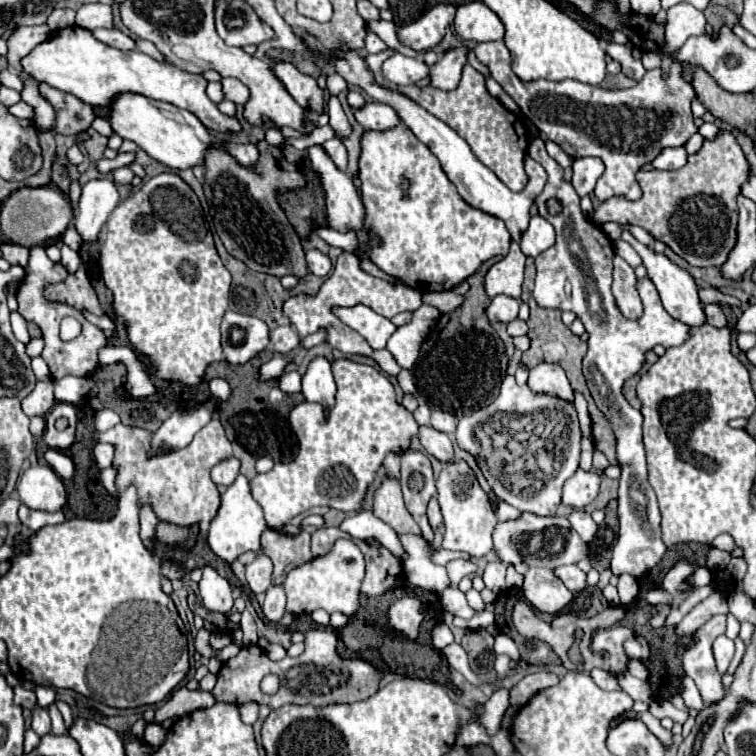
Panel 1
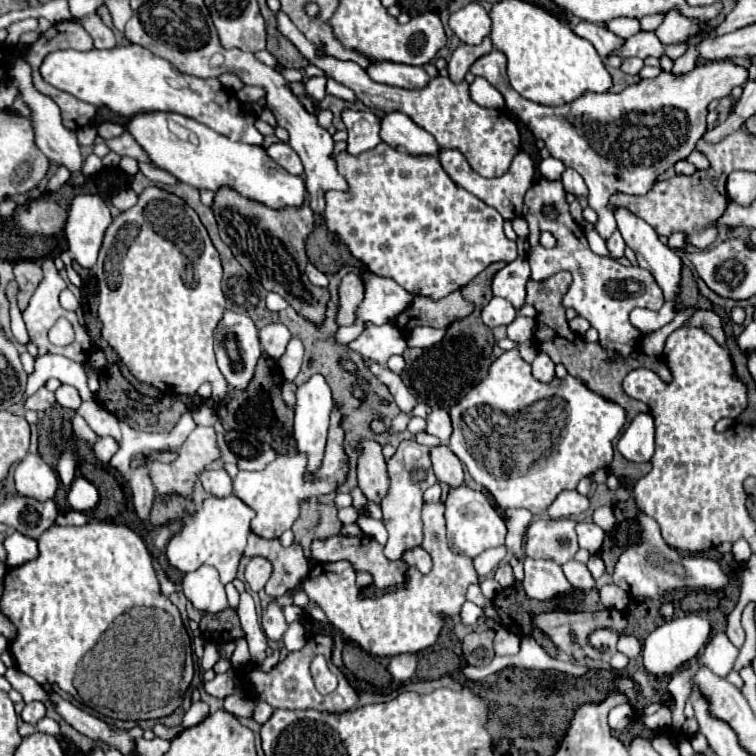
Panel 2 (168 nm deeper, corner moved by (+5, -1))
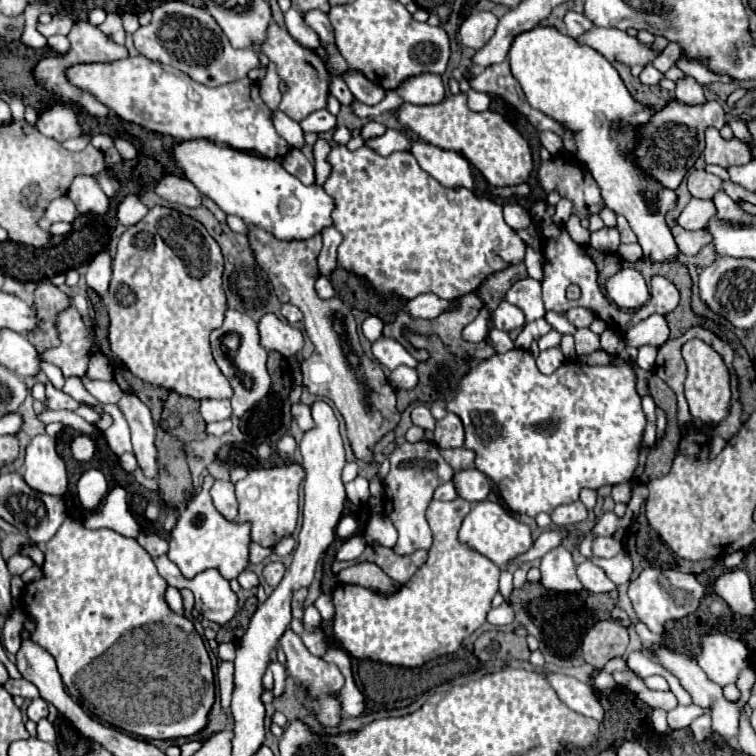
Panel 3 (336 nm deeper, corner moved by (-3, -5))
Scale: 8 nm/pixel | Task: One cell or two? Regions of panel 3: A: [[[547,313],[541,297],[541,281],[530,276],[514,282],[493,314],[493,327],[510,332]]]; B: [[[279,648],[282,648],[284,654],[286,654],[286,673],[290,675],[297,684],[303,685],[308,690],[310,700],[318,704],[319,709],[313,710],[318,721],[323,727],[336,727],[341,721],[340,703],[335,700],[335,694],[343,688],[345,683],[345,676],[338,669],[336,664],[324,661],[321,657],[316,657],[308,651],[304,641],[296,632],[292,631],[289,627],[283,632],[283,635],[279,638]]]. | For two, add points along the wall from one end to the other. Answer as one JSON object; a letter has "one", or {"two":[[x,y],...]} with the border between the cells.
{"A":{"two":[[505,300],[513,303],[523,313],[526,321]]},"B":"one"}

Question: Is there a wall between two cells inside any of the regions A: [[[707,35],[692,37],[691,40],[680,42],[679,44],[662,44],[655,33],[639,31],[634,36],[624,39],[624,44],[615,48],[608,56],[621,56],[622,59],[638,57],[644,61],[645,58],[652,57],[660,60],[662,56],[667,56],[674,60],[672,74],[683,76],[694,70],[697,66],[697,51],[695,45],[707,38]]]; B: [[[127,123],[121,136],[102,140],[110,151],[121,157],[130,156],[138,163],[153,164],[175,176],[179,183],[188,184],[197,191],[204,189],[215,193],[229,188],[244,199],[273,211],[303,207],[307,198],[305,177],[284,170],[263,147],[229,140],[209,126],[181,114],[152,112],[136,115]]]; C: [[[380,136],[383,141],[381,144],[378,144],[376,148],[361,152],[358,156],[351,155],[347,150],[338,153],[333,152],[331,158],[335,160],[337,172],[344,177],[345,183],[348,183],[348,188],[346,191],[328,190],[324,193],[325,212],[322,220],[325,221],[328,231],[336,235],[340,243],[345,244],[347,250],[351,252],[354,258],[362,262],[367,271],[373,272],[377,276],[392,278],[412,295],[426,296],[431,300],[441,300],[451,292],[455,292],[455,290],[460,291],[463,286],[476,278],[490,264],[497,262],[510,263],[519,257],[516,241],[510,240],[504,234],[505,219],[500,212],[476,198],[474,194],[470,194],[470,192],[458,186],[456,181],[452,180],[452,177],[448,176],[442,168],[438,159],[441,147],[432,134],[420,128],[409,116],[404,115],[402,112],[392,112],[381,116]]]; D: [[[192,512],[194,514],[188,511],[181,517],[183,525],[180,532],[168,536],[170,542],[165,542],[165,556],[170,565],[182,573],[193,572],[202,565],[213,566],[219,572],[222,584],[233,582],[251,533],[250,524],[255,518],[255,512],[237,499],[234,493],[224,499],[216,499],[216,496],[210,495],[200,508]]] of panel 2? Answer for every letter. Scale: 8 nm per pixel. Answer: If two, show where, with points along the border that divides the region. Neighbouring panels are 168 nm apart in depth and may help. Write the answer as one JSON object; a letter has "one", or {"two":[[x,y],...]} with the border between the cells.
{"A":{"two":[[690,40],[688,49],[675,61]]},"B":{"two":[[126,131],[141,147],[153,163]]},"C":{"two":[[383,142],[409,155],[437,157]]},"D":"one"}

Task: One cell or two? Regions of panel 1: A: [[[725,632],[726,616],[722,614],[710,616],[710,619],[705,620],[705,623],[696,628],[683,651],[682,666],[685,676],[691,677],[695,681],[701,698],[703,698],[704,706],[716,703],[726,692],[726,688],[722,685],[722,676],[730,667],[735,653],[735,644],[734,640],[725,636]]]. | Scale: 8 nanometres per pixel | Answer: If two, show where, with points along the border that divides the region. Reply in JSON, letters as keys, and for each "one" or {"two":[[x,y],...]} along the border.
{"A":{"two":[[724,634],[721,634],[711,645],[715,666],[722,675]]}}

